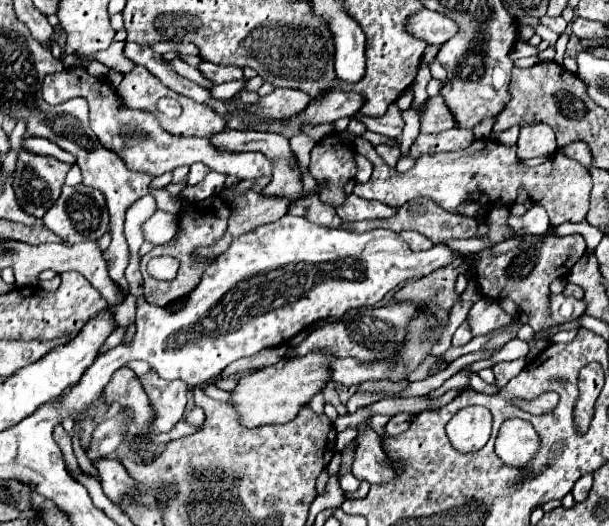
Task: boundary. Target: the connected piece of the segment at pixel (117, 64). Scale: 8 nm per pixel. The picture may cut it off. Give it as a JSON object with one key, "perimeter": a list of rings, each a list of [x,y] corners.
{"perimeter":[[[113,41],[109,49],[101,51],[101,53],[95,53],[95,55],[79,55],[79,61],[81,61],[81,67],[87,67],[91,61],[99,61],[103,65],[107,65],[109,69],[121,73],[121,75],[127,75],[135,63],[131,63],[125,55],[123,55],[123,47],[125,47],[125,41],[123,43],[117,43]]]}

